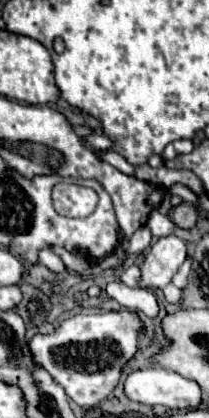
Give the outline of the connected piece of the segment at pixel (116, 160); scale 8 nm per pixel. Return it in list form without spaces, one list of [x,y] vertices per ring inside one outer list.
[[[95,151],[95,153],[97,153],[99,157],[105,155],[105,157],[107,157],[105,161],[111,163],[117,171],[121,171],[121,173],[125,173],[125,175],[131,175],[131,177],[135,175],[135,169],[133,169],[133,167],[131,167],[131,165],[129,165],[121,155],[119,155],[119,153],[113,153],[113,151]]]

